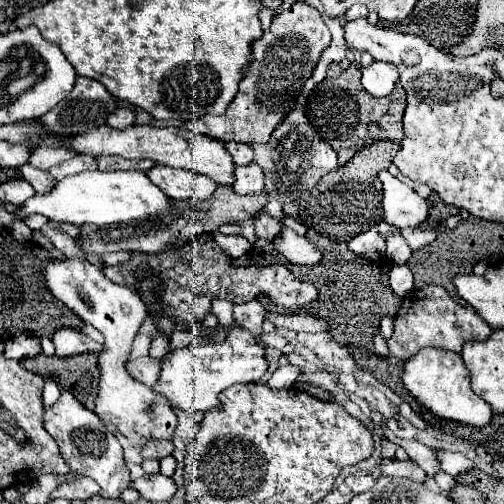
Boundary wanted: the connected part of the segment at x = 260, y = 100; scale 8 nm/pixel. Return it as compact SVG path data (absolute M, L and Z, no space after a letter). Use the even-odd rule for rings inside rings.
M307 3L291 5L281 17L273 19L263 37L253 41L253 61L243 71L239 93L229 105L225 117L207 115L203 119L189 121L185 127L219 141L267 143L275 125L283 119L283 115L291 109L291 101L295 101L299 95L299 87L303 85L301 81L311 75L315 63L329 43L331 33L323 23L321 13Z

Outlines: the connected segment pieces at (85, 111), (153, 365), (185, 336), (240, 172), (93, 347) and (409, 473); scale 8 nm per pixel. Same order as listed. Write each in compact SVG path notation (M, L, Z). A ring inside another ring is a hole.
M77 77L71 95L67 99L63 99L61 103L57 103L41 121L51 133L67 137L67 135L83 133L87 129L93 129L93 127L107 123L109 113L113 113L117 107L119 107L117 99L111 93L107 93L107 89L99 81L87 79L87 77Z
M139 357L135 361L127 361L125 367L127 367L127 373L135 381L139 381L139 383L143 383L147 387L151 387L157 381L157 375L159 375L159 359Z
M188 329L175 331L170 335L170 351L179 347L186 347L194 340Z
M257 163L251 165L237 165L235 167L235 181L233 181L233 191L237 195L249 195L249 193L259 193L263 191L263 171Z
M59 329L53 335L53 345L59 357L71 357L81 353L95 353L95 355L103 353L103 345L99 345L97 341L75 329Z
M389 461L379 465L381 477L403 477L409 481L423 481L423 469L413 461Z

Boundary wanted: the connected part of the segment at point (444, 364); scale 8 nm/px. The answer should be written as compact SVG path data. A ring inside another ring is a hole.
M435 347L421 349L415 357L411 357L405 363L403 385L421 405L425 405L431 413L439 415L441 419L459 421L475 427L483 427L491 421L491 415L493 415L491 407L471 389L469 371L465 369L461 355L455 351L445 351Z

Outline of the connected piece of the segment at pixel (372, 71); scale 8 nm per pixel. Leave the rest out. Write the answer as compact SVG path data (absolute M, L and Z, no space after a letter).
M375 61L371 67L361 69L361 73L363 73L361 83L373 97L391 95L395 83L399 81L399 73L397 73L395 65L383 63L383 61Z

